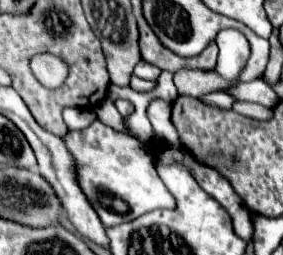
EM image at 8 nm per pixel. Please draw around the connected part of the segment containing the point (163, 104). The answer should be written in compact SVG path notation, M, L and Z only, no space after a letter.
M156 98L150 102L148 106L148 118L154 126L154 132L158 134L160 140L164 140L168 146L174 146L174 148L180 148L180 142L178 142L178 134L170 122L170 102L162 100L162 98Z

